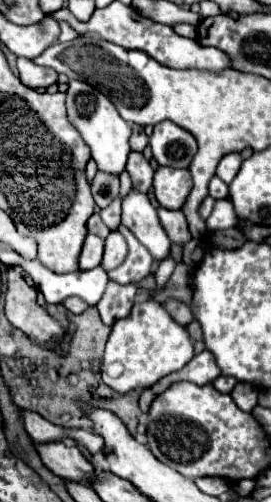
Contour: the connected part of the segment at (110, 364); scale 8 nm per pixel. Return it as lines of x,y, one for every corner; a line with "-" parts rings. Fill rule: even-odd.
145,301
145,303
137,303
131,311
129,317
119,319
109,335
107,347
105,347
105,357
103,357
103,365
101,365
101,379
105,385
109,385
115,393
125,395
137,387
151,387
155,385
161,377
183,369
189,361
193,359
193,345
189,339
189,333
185,327
181,327
179,323
173,321
173,317
165,311
165,307
157,301
-
113,369
119,369
119,373
113,373

